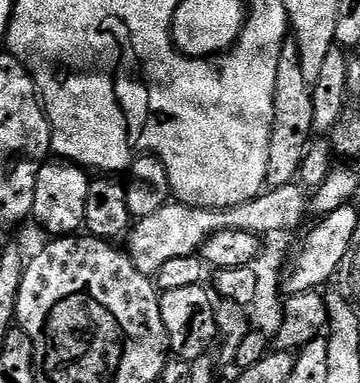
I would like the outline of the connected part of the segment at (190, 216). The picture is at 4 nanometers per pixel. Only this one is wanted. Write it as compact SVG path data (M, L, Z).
M293 183L268 189L253 201L223 211L200 209L197 205L169 203L162 207L162 211L154 211L154 215L141 217L131 226L126 237L126 252L138 267L138 271L156 275L170 259L181 259L203 250L205 241L220 229L250 231L257 235L283 228L292 231L304 217L304 194L305 190L299 184Z

